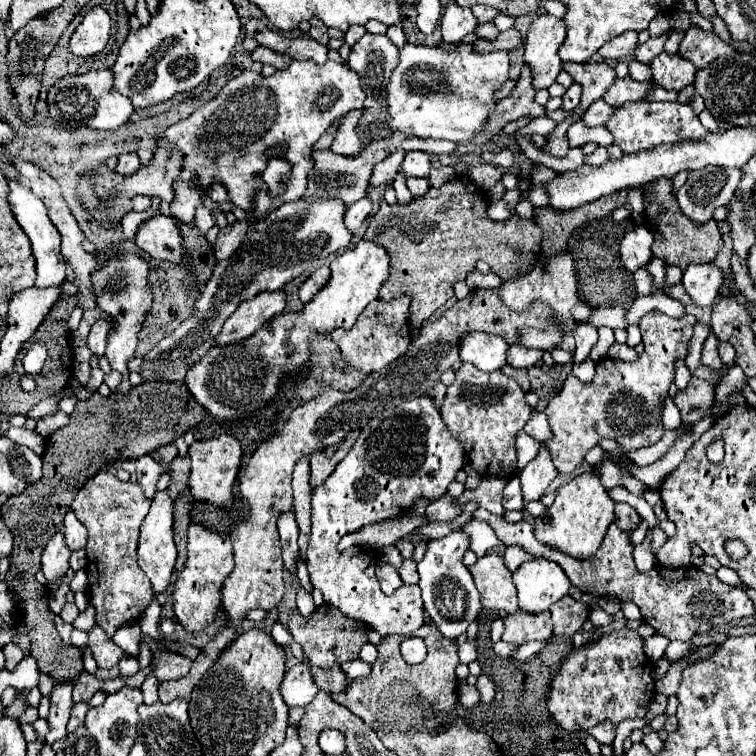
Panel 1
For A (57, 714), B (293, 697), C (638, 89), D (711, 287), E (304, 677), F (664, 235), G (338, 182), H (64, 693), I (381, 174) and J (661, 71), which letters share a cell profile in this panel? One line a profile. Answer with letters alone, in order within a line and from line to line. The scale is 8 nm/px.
A H
B E
C
D
F
G
I
J

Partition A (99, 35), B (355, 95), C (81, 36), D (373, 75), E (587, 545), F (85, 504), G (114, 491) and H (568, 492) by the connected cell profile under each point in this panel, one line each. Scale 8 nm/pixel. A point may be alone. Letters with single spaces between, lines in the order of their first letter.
A C
B
D
E H
F G

